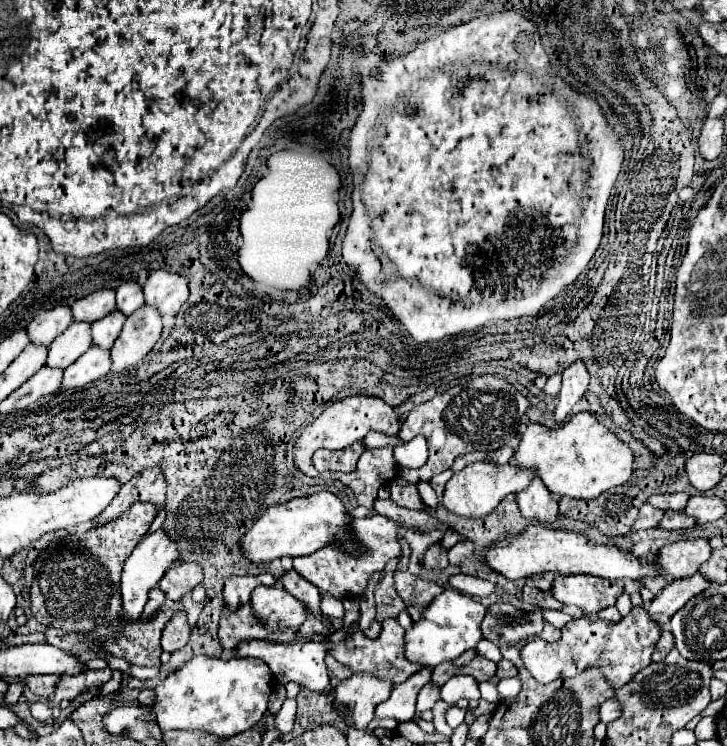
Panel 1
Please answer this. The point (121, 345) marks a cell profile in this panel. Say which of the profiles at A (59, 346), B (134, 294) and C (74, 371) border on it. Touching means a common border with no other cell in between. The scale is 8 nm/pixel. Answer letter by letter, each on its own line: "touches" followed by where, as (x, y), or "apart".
A: apart
B: touches (135, 310)
C: touches (111, 359)

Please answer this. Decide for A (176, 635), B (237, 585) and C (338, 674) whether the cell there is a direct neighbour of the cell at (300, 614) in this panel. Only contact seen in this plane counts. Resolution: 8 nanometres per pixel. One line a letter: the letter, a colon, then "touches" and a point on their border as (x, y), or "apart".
A: apart
B: touches (260, 585)
C: apart

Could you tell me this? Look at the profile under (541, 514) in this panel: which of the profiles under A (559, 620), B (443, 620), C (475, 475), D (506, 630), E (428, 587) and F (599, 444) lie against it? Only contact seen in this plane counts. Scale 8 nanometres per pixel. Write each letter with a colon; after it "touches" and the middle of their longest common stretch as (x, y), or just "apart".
A: apart
B: apart
C: touches (527, 486)
D: apart
E: apart
F: touches (545, 485)

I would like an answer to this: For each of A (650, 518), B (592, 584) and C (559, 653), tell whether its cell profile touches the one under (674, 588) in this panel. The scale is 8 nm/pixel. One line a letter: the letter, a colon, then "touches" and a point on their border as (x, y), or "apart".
A: apart
B: apart
C: touches (653, 619)

